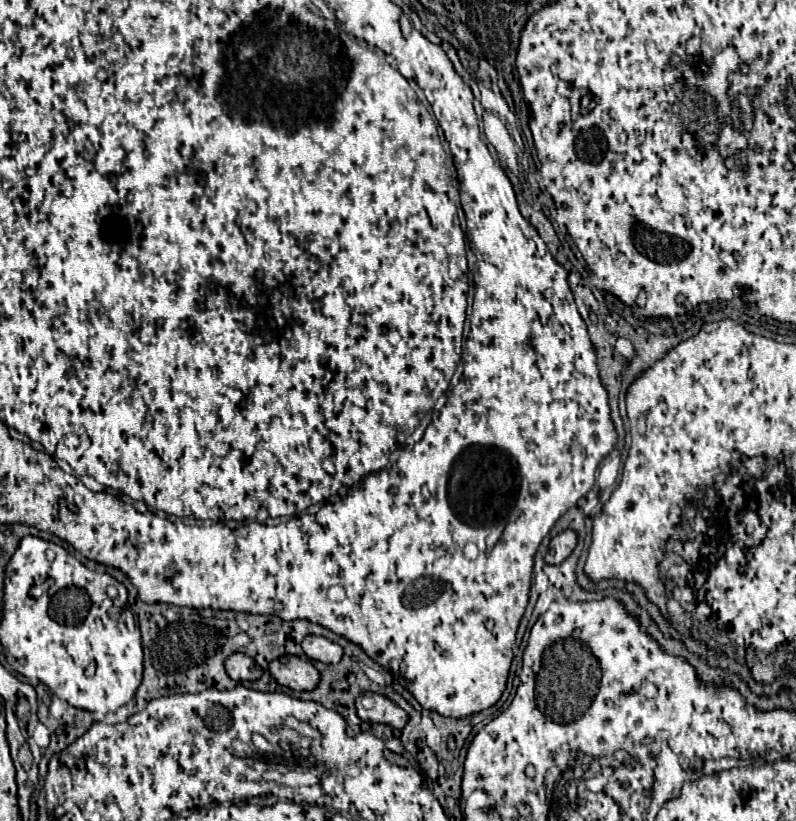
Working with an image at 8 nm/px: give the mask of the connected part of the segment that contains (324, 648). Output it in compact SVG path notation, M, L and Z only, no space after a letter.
M306 636L302 642L302 648L308 658L320 660L324 664L336 664L342 658L342 648L324 636Z

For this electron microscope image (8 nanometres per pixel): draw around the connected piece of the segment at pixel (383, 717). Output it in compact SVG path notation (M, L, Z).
M374 694L374 700L376 700L376 706L372 710L366 710L362 708L360 700L356 700L356 710L358 710L358 716L366 722L380 722L380 724L388 724L392 728L398 728L402 730L408 722L408 714L396 704L392 702L390 698L382 696L382 694Z

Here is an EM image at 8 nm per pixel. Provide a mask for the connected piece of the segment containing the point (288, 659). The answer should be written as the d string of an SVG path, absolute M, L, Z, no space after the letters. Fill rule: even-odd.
M280 656L270 664L270 672L280 686L292 690L314 690L320 682L320 672L312 662L298 656Z

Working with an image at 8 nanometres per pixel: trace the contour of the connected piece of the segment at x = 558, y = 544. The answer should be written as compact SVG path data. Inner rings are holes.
M574 530L560 532L558 536L554 536L550 540L550 548L548 548L548 554L544 560L548 564L560 564L562 560L566 560L572 554L572 550L576 548L576 540L578 540L578 536Z

